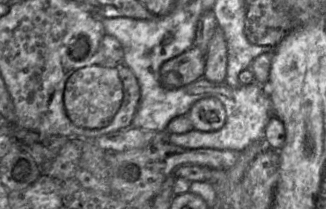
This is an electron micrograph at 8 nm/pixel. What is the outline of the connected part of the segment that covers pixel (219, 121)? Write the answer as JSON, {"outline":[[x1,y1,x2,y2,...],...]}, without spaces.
{"outline":[[214,97,196,101,186,115,197,131,217,131,226,123,225,108]]}

